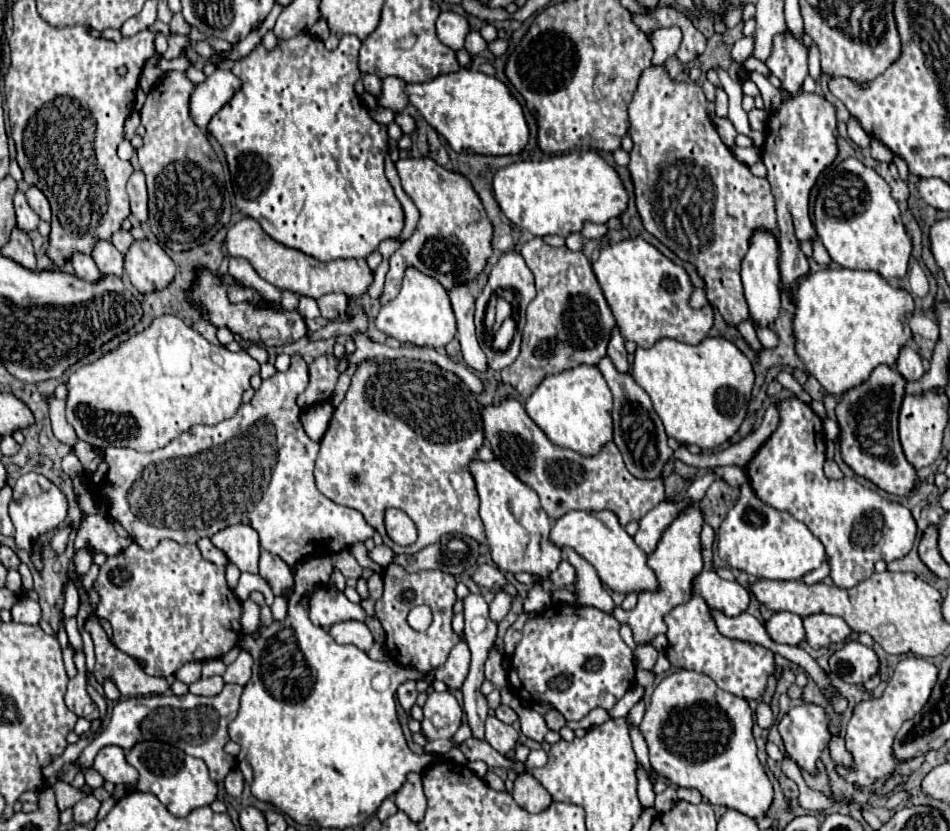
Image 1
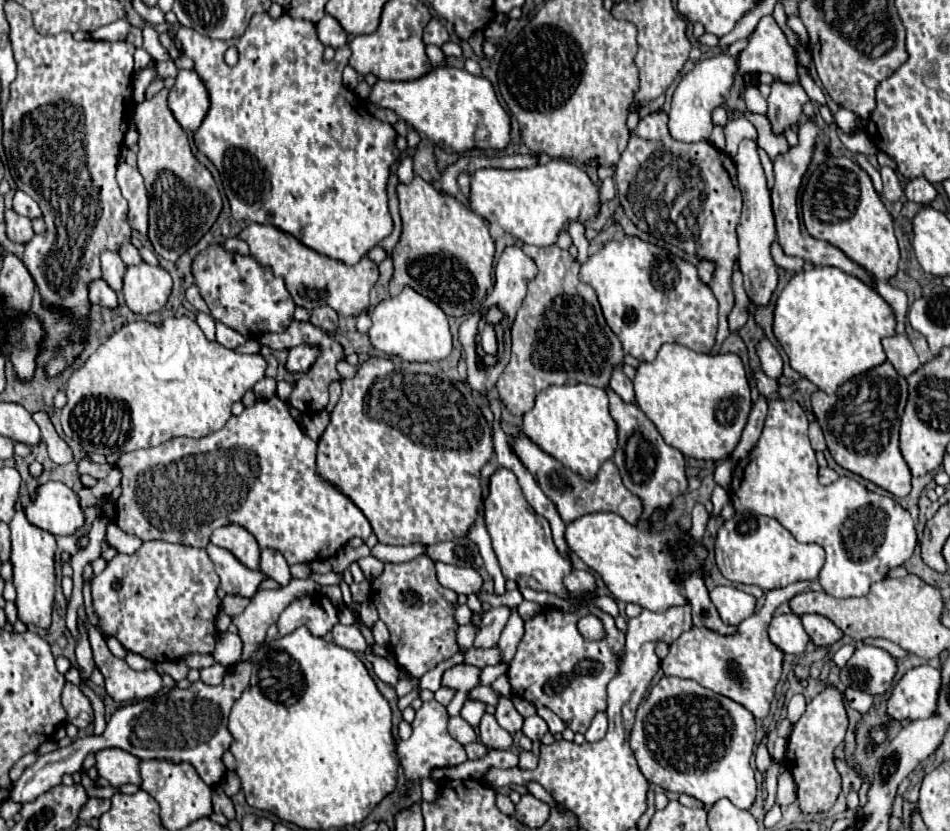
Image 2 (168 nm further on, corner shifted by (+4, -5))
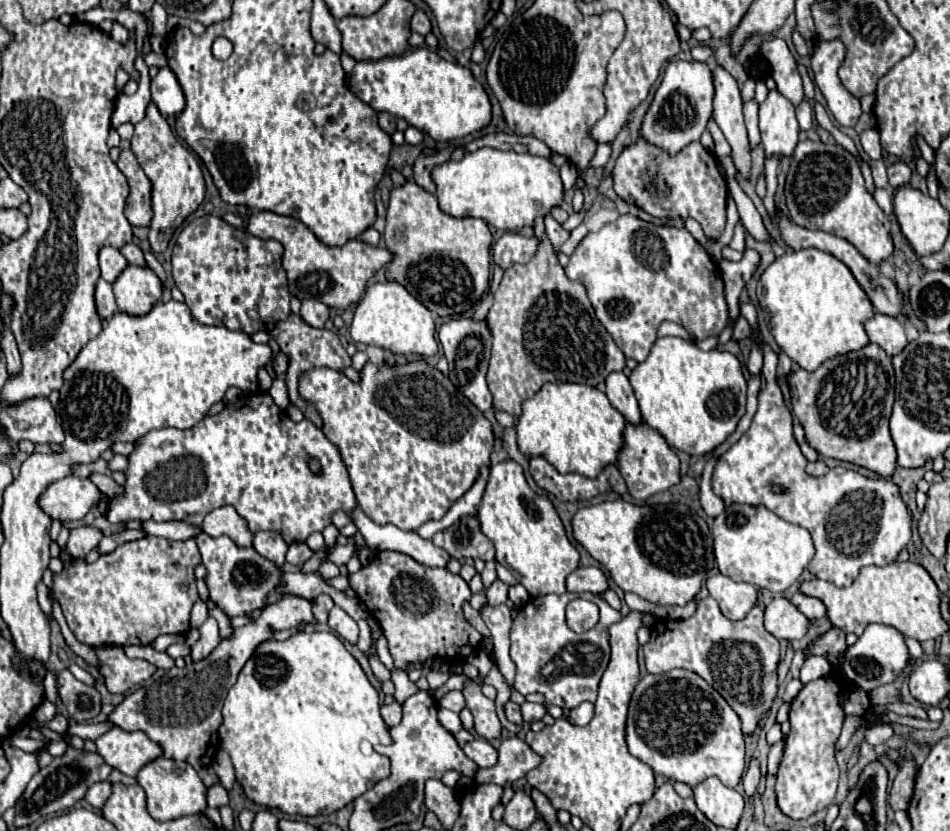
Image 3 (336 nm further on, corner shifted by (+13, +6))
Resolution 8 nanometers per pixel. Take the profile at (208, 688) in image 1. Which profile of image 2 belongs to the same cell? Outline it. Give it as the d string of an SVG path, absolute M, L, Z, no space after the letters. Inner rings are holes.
M213 664L213 666L209 666L209 668L201 668L201 680L203 680L205 684L217 686L217 684L221 684L225 670L227 670L227 668L221 666L221 664Z

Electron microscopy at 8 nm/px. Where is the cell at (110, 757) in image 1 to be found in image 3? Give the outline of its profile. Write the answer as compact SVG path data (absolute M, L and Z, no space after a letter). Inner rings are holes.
M110 729L98 737L96 749L110 767L130 777L136 777L148 761L162 753L144 733L126 733L122 729Z

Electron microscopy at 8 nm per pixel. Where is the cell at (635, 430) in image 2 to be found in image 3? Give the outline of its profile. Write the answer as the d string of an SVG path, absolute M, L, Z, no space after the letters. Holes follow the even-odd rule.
M646 423L638 425L626 425L624 429L624 445L618 455L616 467L620 475L624 477L630 495L636 501L646 501L648 497L656 495L658 491L666 491L668 487L680 483L680 461L676 453L668 447L666 439Z

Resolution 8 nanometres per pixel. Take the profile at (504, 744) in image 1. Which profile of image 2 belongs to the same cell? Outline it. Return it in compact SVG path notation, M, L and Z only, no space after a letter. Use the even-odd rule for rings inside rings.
M483 714L481 718L481 724L479 724L479 736L481 736L481 742L491 750L507 750L511 744L513 744L513 738L507 730L503 730L495 716L493 714Z

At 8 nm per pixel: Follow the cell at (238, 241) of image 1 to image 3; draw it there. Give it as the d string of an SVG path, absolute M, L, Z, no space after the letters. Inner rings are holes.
M260 211L252 215L246 229L260 239L276 239L282 243L282 267L288 275L288 289L294 297L298 297L300 301L316 299L336 309L356 305L366 291L368 279L392 259L392 253L388 249L366 245L360 239L352 239L344 247L328 247L320 243L316 235L298 219L282 217L272 211Z

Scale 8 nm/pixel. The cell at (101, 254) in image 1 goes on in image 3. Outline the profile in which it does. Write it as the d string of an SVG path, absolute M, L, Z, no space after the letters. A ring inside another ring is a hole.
M102 247L100 249L100 271L102 271L102 279L106 279L108 283L114 283L116 277L122 273L122 269L128 265L128 261L124 259L124 255L116 249L116 247Z

